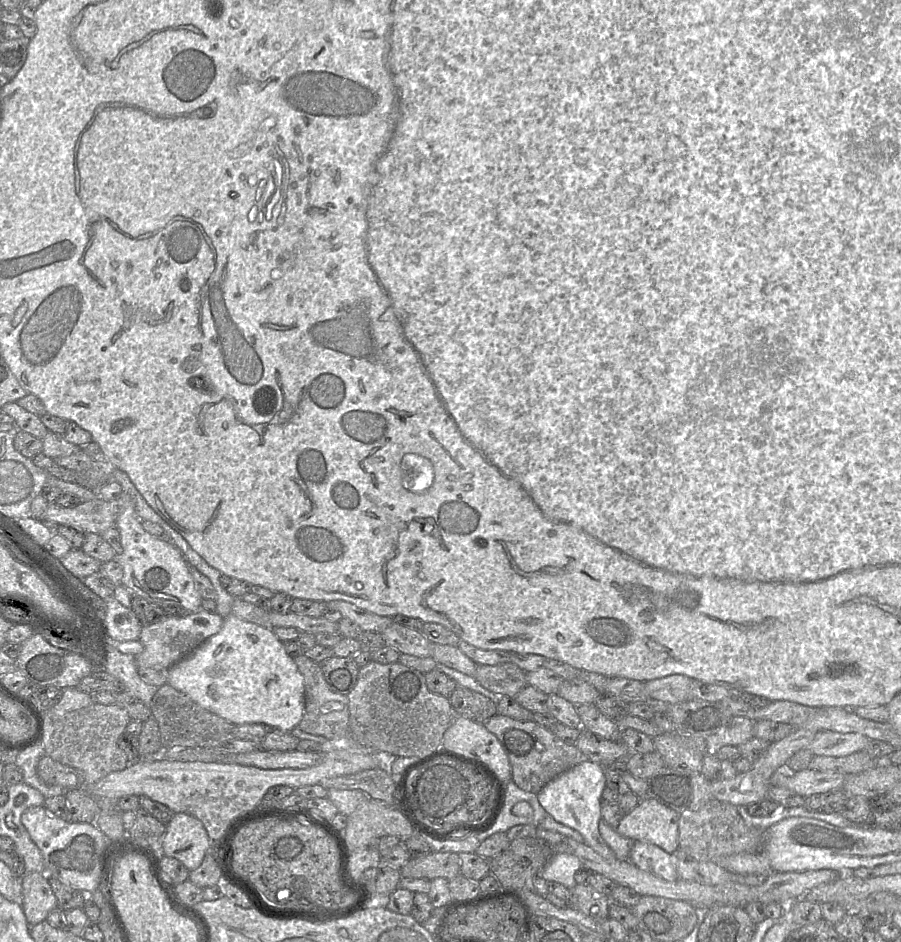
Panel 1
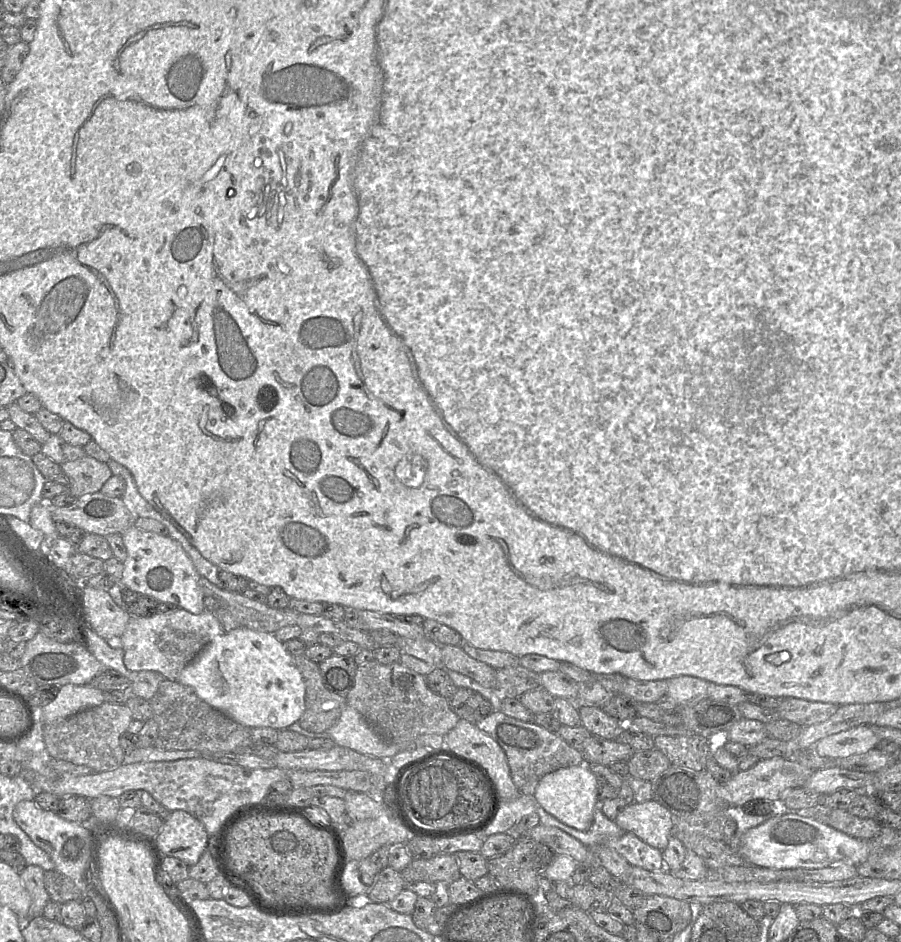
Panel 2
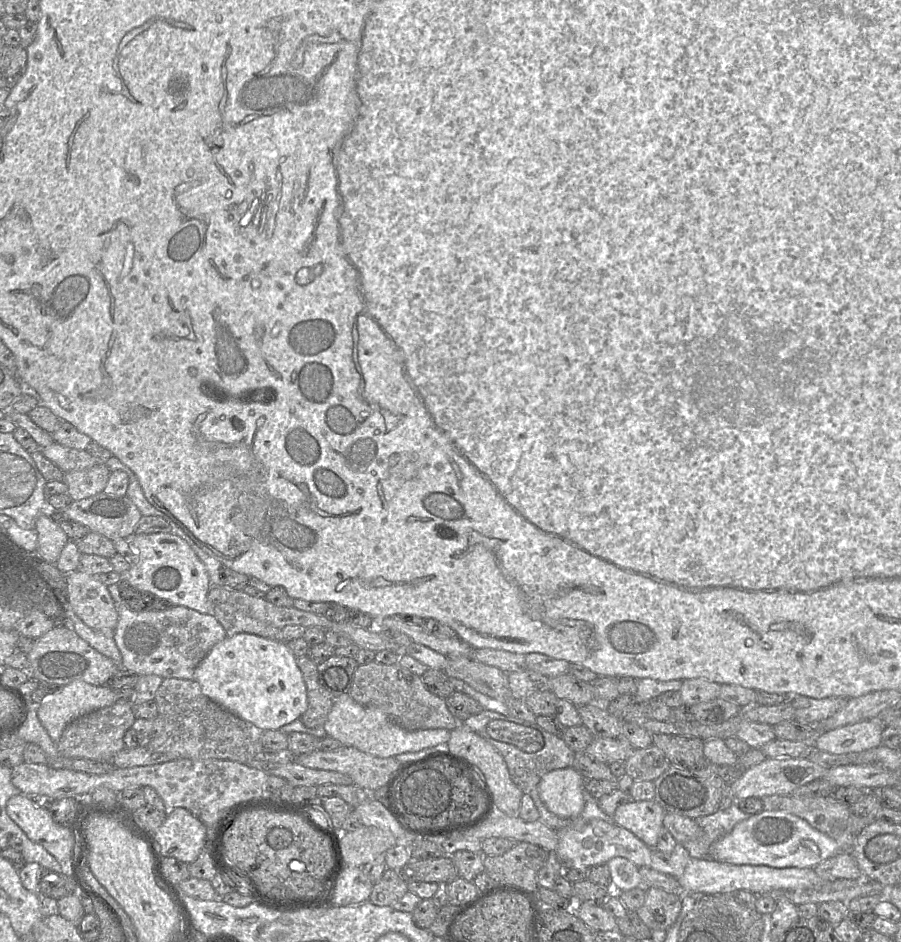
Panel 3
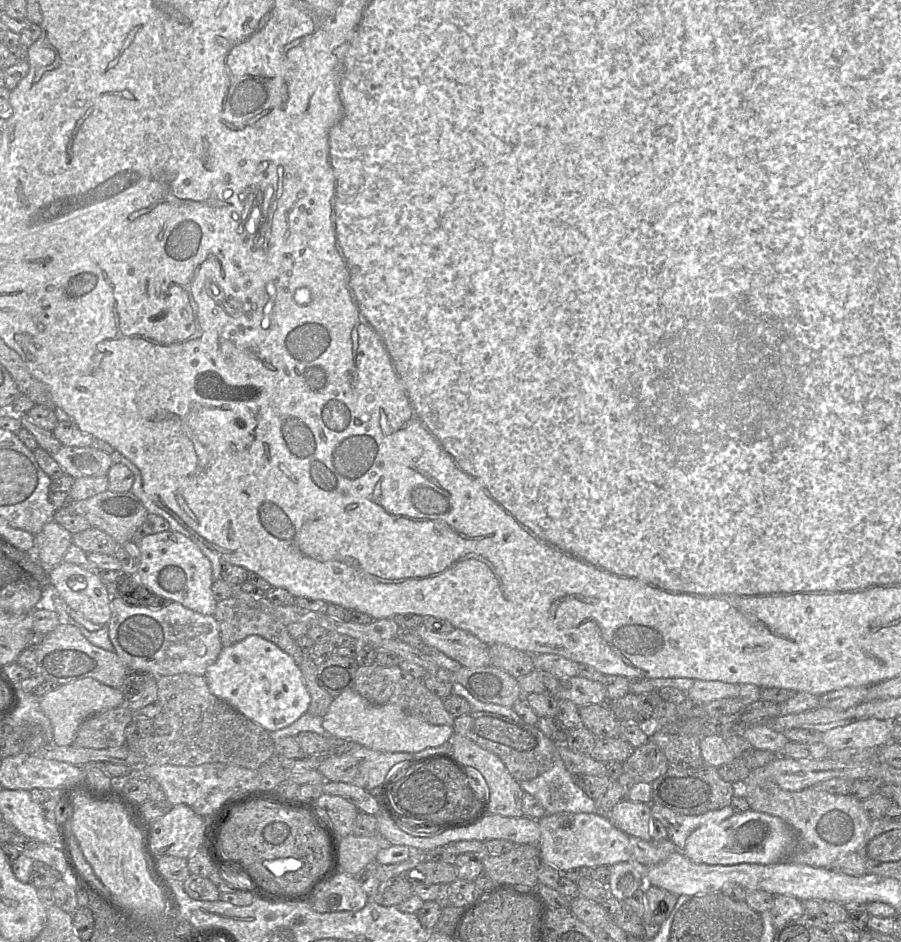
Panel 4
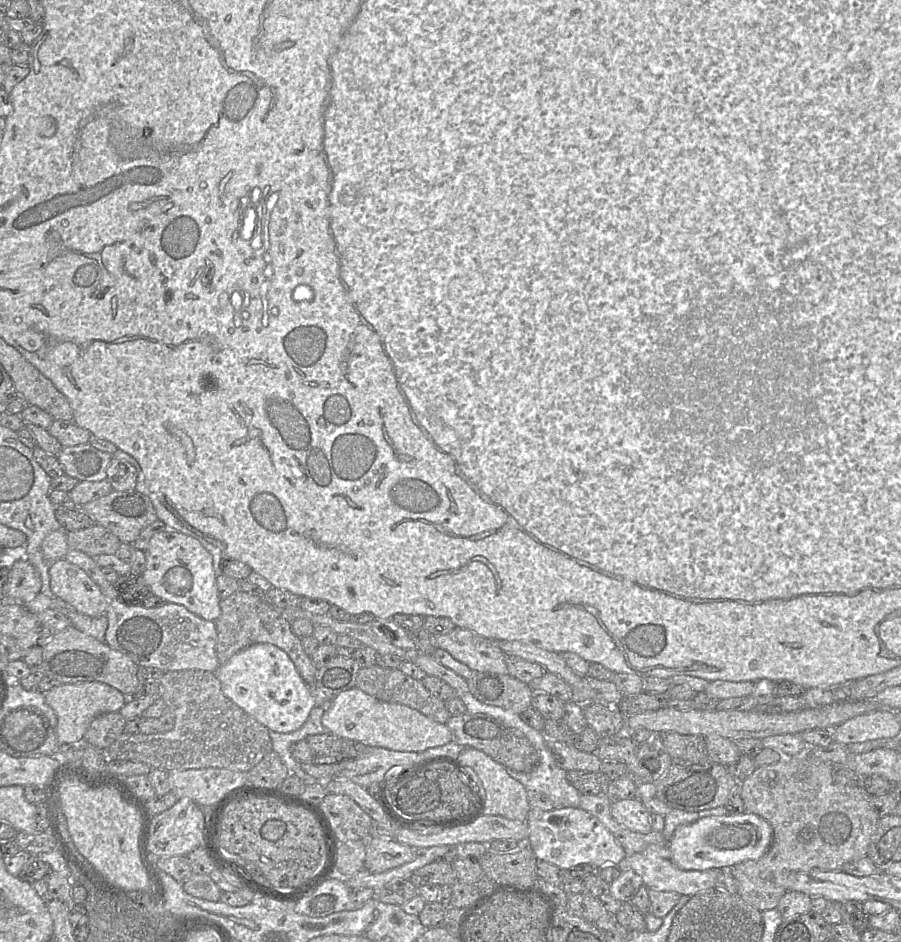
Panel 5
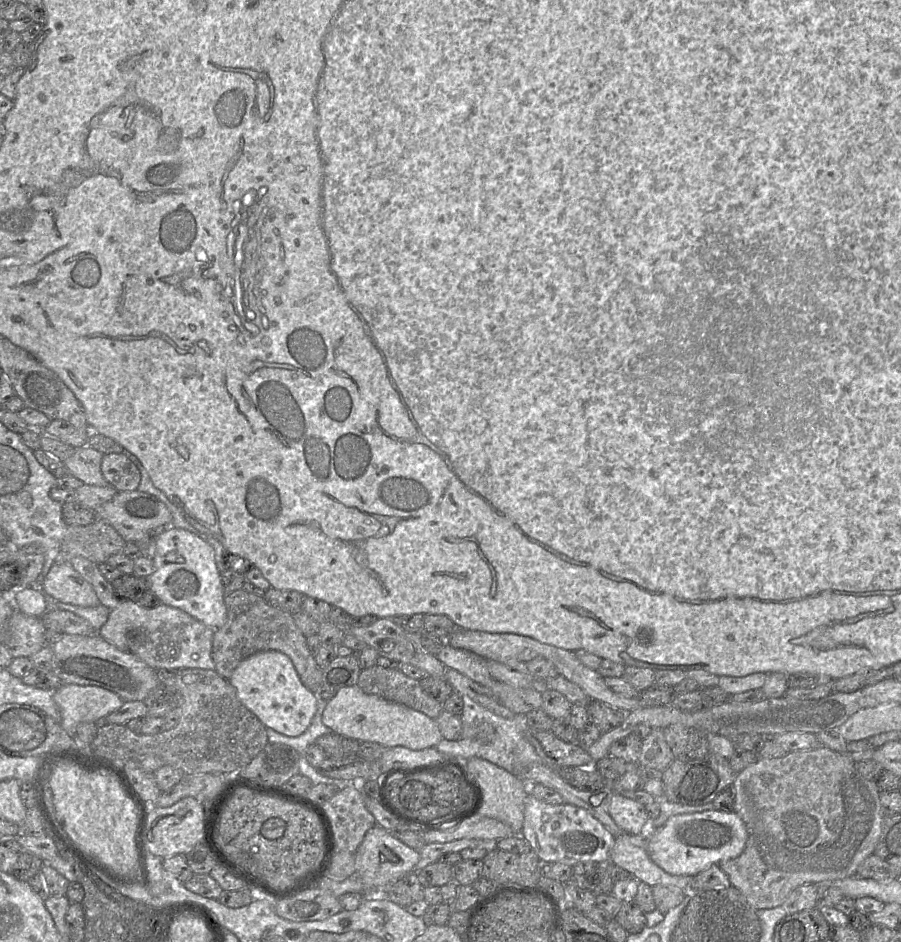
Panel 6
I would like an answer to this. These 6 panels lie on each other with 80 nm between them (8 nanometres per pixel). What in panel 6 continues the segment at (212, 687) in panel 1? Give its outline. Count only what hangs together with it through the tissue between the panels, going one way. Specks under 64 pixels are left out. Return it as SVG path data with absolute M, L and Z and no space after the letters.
M278 651L257 652L244 659L228 680L235 688L238 699L268 728L288 737L301 735L310 725L316 711L316 695L301 681L291 659Z

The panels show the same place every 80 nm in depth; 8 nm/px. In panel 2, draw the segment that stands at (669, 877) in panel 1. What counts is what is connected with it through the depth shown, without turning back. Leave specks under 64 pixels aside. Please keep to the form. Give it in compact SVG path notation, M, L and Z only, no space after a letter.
M624 832L618 839L607 839L599 845L615 850L631 866L653 872L666 869L662 851L643 842L633 833Z

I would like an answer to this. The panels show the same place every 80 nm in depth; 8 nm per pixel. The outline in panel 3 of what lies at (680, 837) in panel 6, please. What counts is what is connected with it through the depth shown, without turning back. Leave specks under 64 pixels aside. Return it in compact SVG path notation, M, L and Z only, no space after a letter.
M764 810L758 814L751 815L746 820L743 820L737 823L731 832L729 832L728 834L724 835L723 837L715 841L710 847L709 857L720 862L726 862L726 863L735 864L735 865L765 865L765 866L770 866L774 868L788 868L788 867L815 868L816 866L826 861L827 859L832 858L842 852L850 852L850 851L842 851L840 846L833 838L813 828L806 820L785 811Z

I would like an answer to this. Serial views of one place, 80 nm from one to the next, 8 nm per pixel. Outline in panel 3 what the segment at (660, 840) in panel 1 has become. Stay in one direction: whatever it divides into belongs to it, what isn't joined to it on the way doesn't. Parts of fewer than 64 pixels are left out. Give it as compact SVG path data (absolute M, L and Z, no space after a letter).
M629 800L613 814L613 822L637 836L649 848L655 849L663 827L666 811L654 800Z

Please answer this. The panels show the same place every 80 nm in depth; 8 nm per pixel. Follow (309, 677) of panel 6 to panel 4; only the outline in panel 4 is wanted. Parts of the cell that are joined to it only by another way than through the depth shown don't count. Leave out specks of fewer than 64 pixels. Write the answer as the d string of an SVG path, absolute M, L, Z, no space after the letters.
M232 596L218 602L214 618L219 625L220 640L223 647L231 646L250 635L258 635L273 642L282 651L292 656L299 666L304 660L295 639L289 635L287 627L283 623L273 616L249 606L246 602L236 597Z

